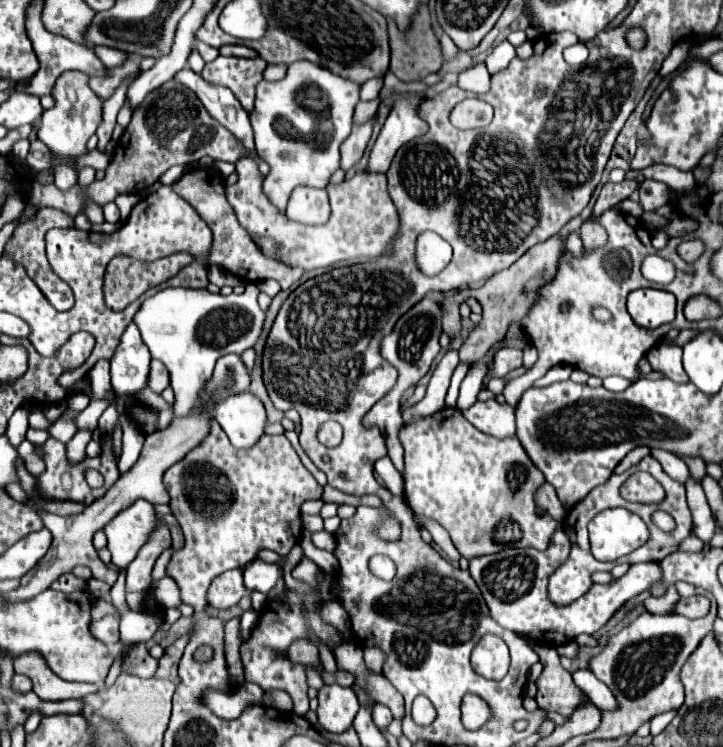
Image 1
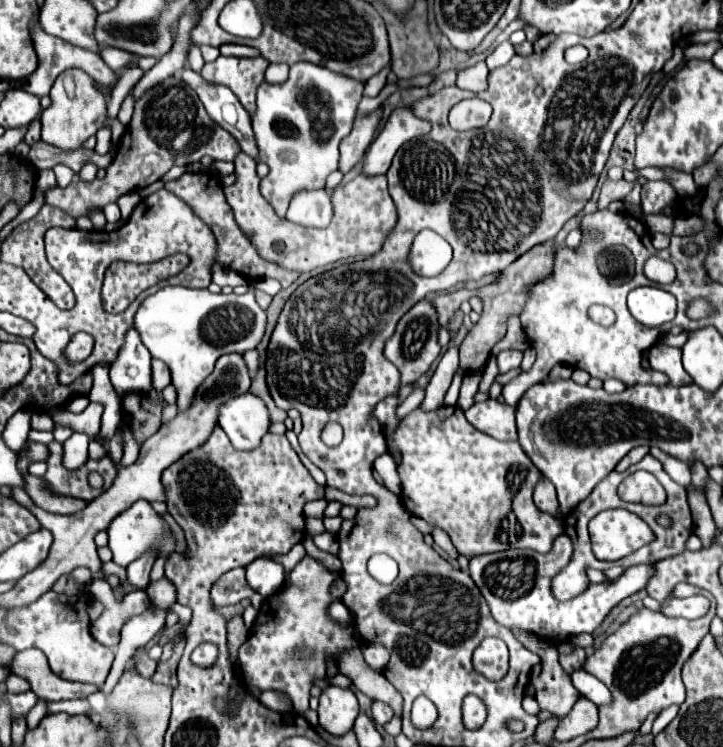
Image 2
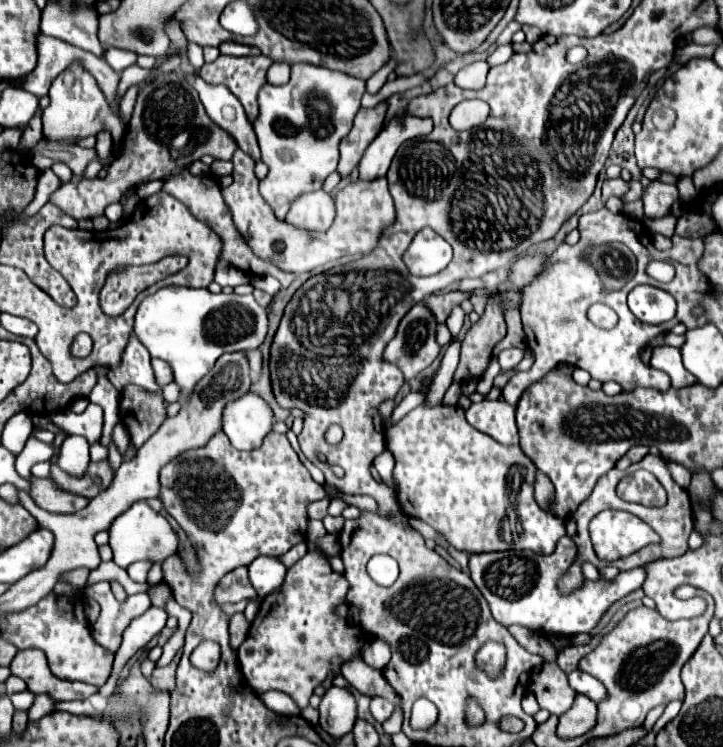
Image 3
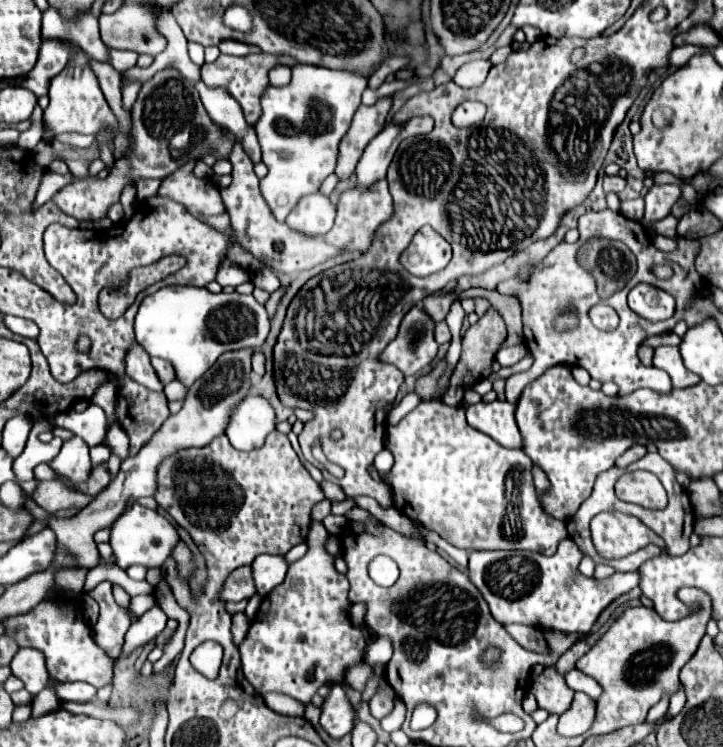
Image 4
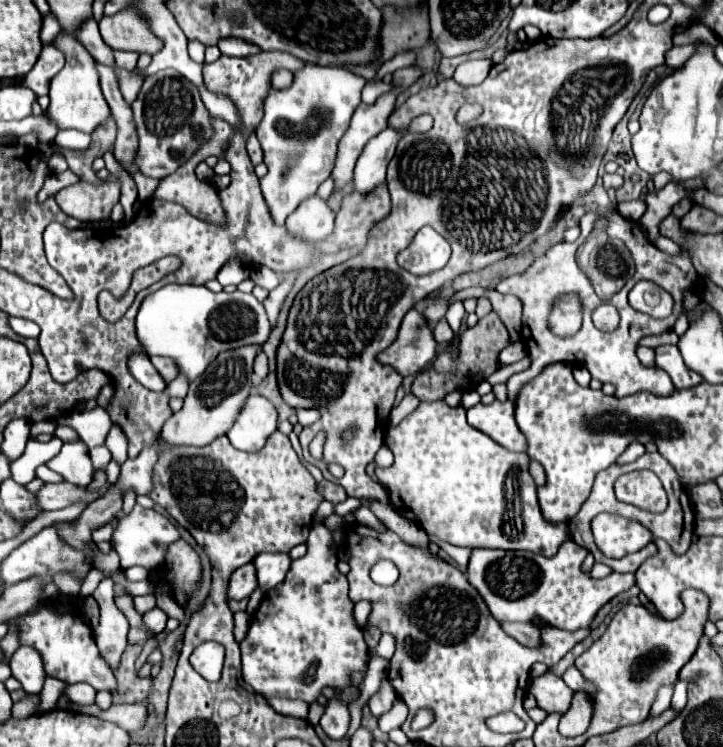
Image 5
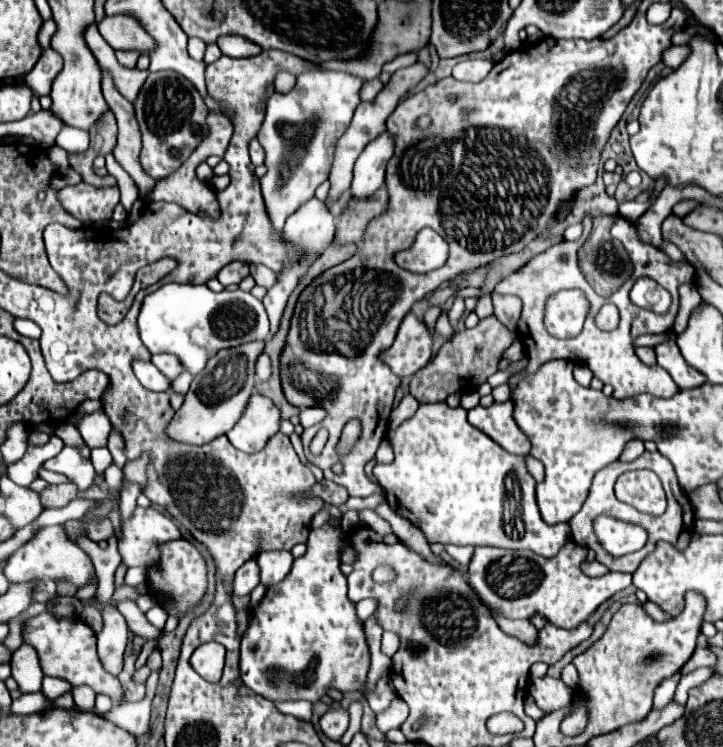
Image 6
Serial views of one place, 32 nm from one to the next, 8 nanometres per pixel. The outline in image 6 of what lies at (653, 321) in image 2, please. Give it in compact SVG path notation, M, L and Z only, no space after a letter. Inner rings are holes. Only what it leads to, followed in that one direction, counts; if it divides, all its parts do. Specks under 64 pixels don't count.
M638 278L632 292L632 302L644 308L652 308L658 314L664 314L670 306L670 294L660 284L656 284L652 278Z

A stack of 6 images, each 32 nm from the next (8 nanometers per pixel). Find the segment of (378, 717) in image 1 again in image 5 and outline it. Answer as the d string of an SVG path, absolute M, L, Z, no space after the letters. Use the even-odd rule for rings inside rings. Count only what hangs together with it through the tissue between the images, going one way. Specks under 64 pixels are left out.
M384 678L384 680L380 682L378 692L368 700L368 708L370 708L372 714L378 718L378 716L382 716L384 712L388 712L388 708L392 708L392 700L394 700L394 698L396 698L396 692L394 692L390 680Z

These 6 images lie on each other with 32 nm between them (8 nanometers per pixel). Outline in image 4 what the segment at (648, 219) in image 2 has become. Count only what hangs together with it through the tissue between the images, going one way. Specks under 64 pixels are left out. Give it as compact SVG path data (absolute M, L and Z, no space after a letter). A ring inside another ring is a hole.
M670 214L670 216L666 216L664 220L660 220L656 228L658 228L658 234L662 234L662 236L668 236L668 238L676 240L676 238L680 238L680 236L678 236L678 232L676 232L676 226L678 226L678 220Z

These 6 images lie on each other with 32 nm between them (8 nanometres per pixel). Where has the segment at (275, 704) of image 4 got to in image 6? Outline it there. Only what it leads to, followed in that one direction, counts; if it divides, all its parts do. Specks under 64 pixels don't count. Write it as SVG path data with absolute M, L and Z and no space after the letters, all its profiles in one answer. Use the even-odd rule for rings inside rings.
M282 702L282 704L276 704L276 706L282 708L284 714L292 714L300 720L312 720L312 714L314 714L312 702Z

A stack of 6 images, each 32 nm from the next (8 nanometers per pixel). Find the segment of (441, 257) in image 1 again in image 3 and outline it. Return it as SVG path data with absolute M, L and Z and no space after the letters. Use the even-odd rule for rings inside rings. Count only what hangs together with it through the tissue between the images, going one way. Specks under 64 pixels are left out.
M424 228L412 240L410 250L406 252L404 264L416 276L430 276L448 266L452 260L452 246L430 228Z

